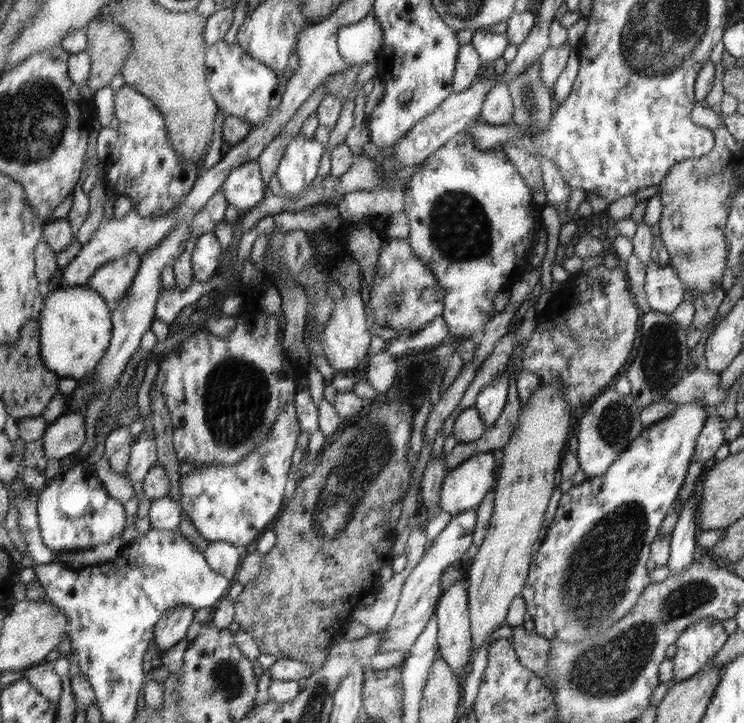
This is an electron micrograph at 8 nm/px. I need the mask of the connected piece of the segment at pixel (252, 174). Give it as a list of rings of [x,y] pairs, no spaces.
[[[258,161],[245,162],[231,170],[221,189],[228,205],[239,212],[250,211],[268,196]]]

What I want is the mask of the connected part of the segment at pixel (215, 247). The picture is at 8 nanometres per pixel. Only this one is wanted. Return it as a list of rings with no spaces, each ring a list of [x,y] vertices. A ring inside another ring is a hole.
[[[206,233],[202,235],[198,246],[196,246],[192,254],[194,279],[206,282],[216,275],[221,258],[222,248],[214,234]]]

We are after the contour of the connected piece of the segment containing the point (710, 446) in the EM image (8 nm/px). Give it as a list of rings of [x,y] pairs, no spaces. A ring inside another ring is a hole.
[[[716,412],[707,416],[696,443],[696,459],[692,459],[692,462],[703,464],[715,457],[716,451],[727,442],[724,438],[724,425],[726,425],[725,420]]]

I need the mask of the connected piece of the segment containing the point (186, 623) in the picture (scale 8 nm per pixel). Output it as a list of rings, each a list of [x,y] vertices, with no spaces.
[[[176,606],[176,608],[170,608],[155,624],[154,642],[158,644],[160,653],[170,650],[172,645],[178,644],[186,637],[188,628],[193,622],[194,612],[192,606]]]

